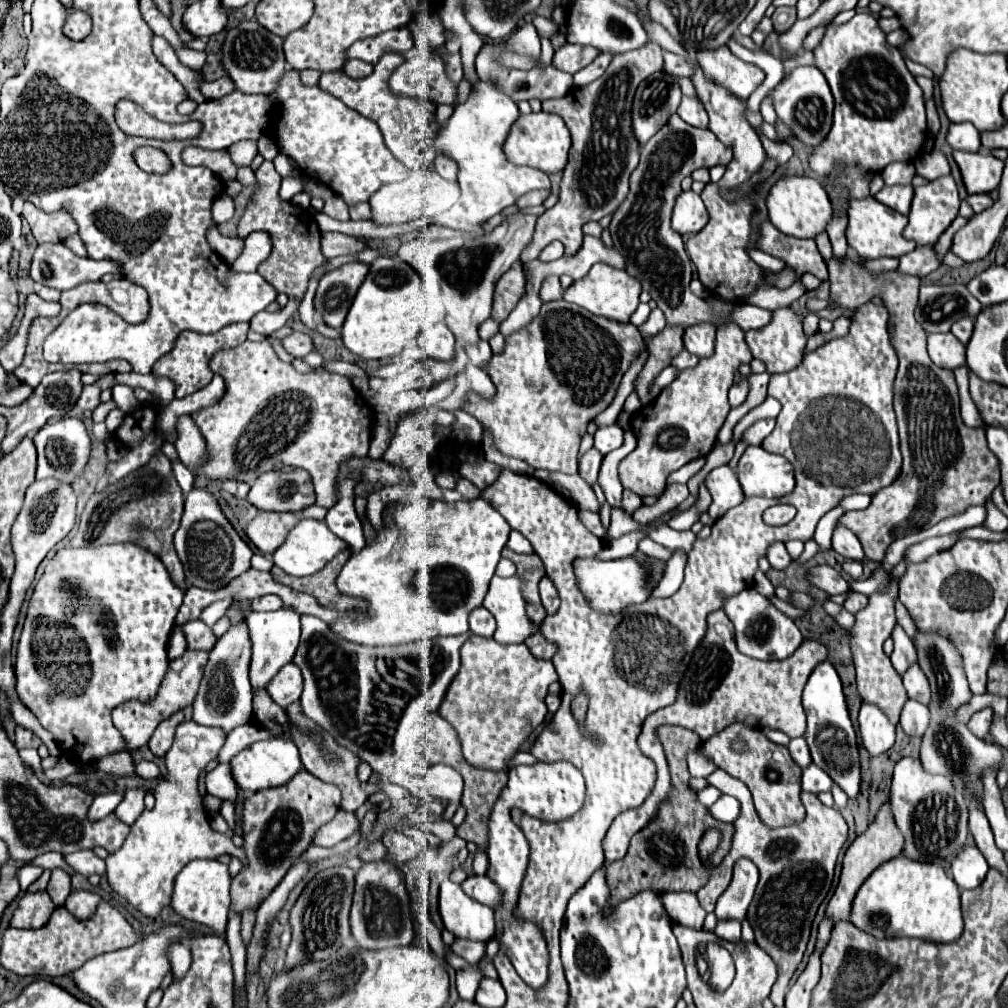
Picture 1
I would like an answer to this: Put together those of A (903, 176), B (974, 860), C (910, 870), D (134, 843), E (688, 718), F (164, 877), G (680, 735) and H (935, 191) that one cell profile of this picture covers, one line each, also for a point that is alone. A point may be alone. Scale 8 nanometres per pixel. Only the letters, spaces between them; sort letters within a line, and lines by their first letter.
A
B
C
D F
E
G
H

